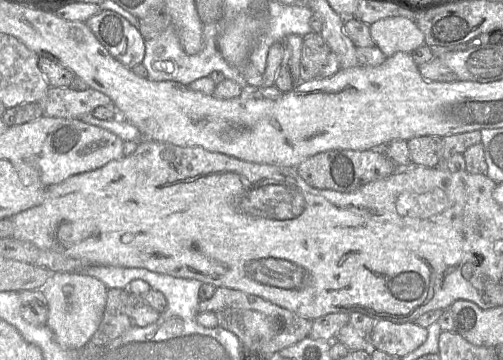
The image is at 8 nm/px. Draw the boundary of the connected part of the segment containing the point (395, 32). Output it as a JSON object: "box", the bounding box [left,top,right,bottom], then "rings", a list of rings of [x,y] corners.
{"box":[369,16,425,58],"rings":[[[403,16],[380,19],[369,25],[375,45],[388,58],[397,52],[412,53],[425,44],[423,32],[414,21]]]}

